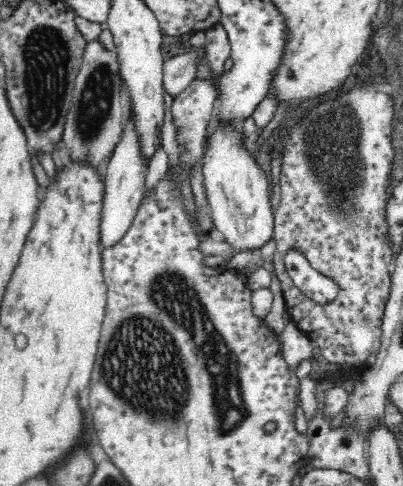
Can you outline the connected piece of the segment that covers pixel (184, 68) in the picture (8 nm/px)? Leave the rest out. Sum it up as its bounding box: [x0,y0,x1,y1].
[163,32,206,98]

